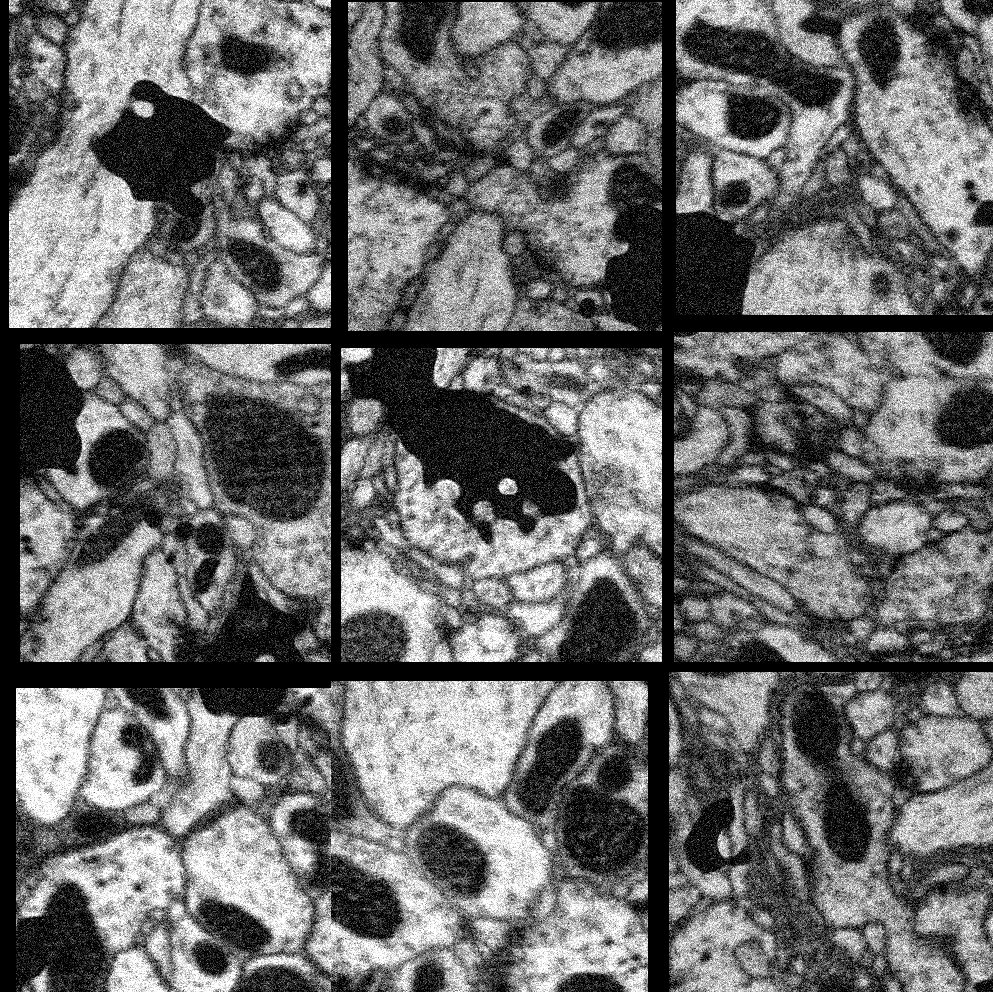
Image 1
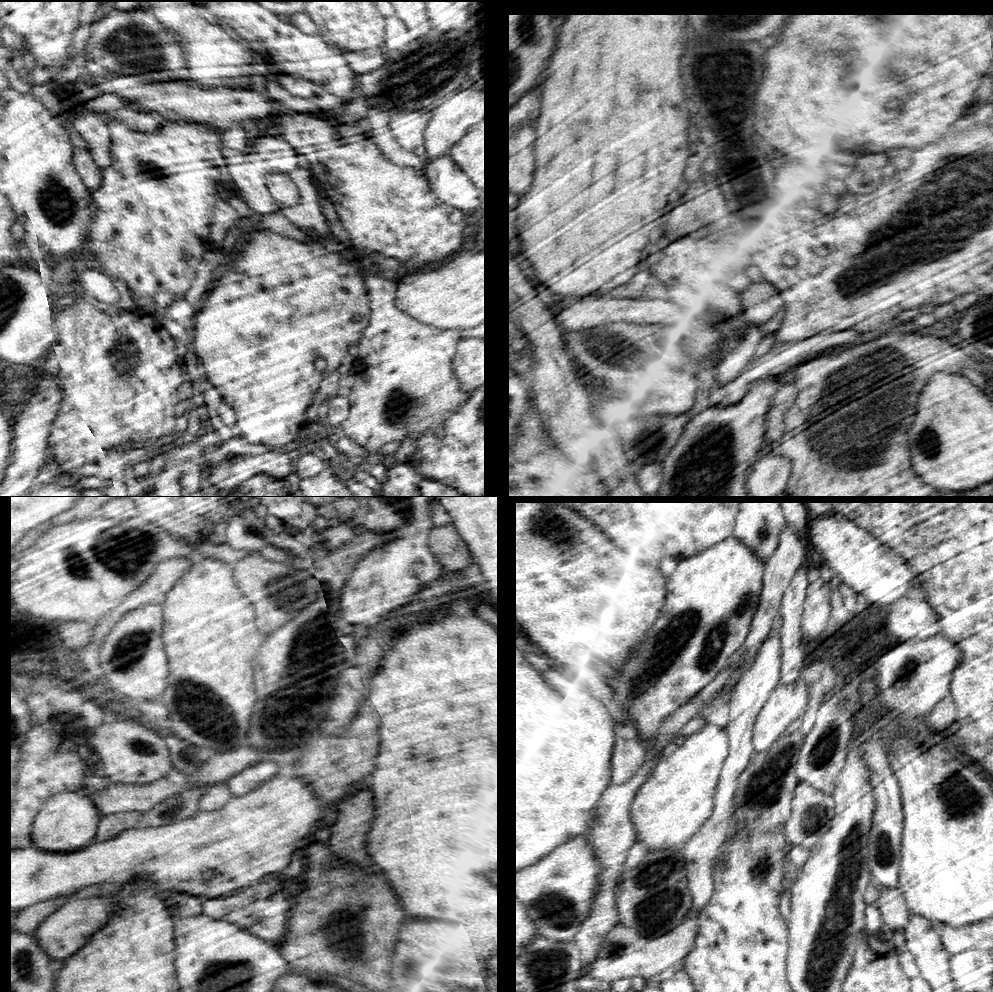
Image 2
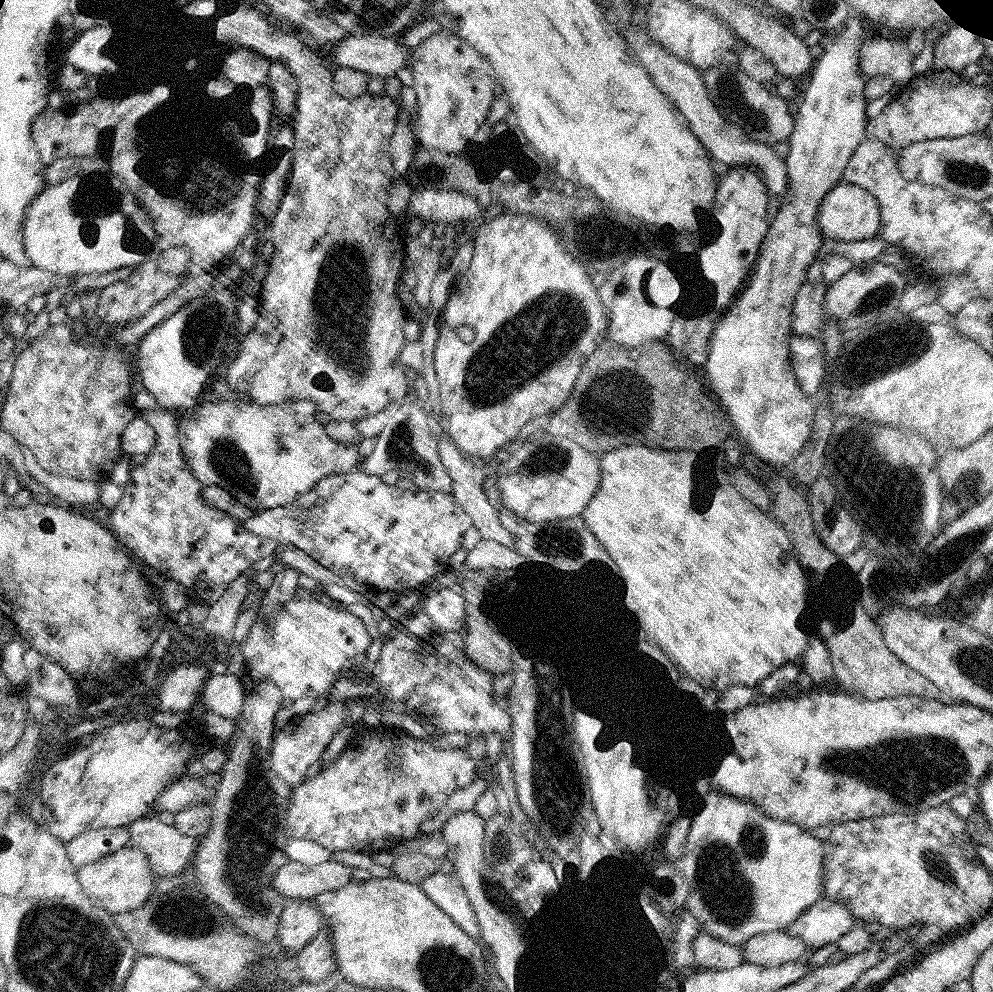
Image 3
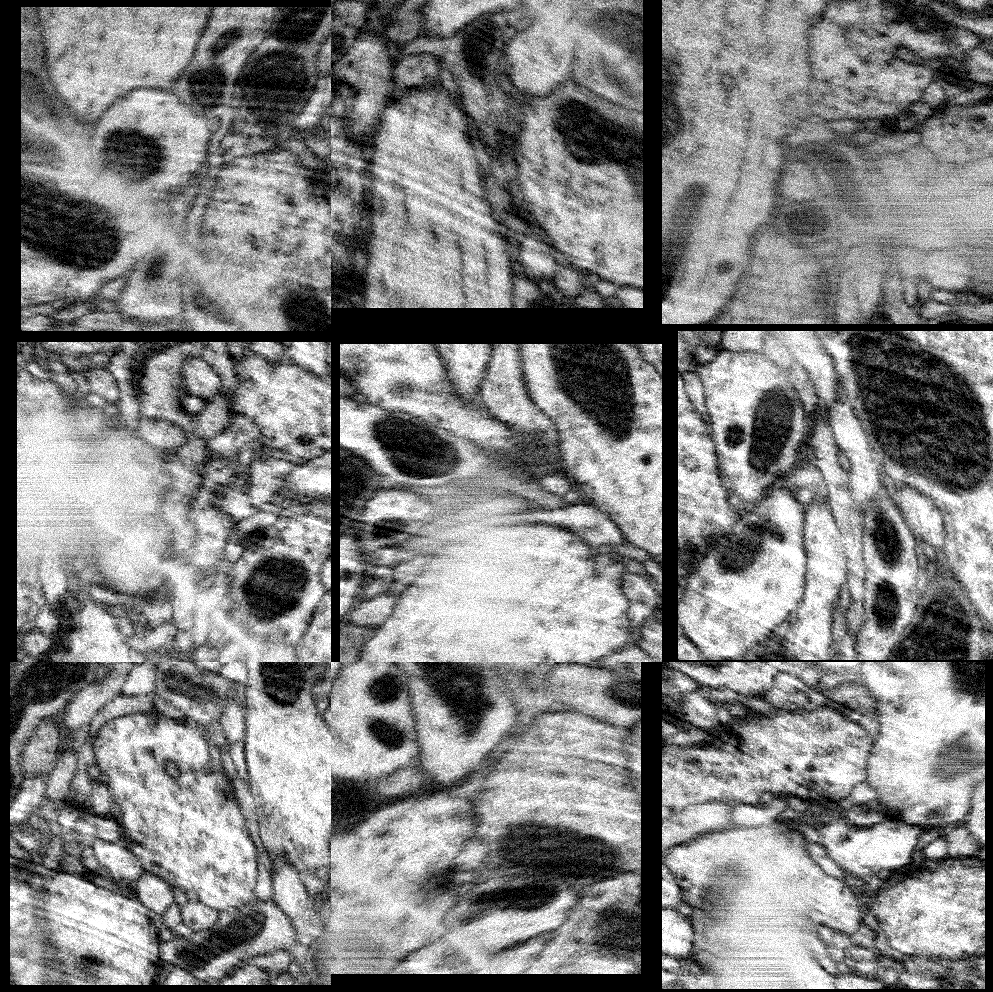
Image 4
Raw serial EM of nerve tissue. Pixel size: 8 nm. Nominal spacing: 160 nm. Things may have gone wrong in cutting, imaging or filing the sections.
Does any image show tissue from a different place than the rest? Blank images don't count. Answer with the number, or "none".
none

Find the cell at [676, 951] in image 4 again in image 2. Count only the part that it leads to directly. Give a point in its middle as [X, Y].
[770, 478]

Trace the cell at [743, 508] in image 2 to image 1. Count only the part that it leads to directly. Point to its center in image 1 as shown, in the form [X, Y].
[82, 371]

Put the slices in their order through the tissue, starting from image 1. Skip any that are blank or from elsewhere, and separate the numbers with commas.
1, 4, 3, 2

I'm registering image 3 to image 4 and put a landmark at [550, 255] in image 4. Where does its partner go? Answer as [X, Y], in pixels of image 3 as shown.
[528, 196]

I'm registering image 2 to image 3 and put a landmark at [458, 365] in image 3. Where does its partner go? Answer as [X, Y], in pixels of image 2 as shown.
[918, 111]

